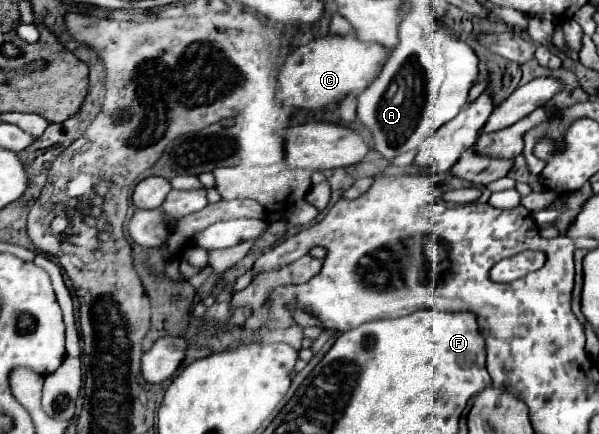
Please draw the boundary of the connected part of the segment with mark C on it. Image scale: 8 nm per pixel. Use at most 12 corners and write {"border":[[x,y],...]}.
{"border":[[355,33],[295,49],[277,97],[317,111],[361,93],[383,47]]}

